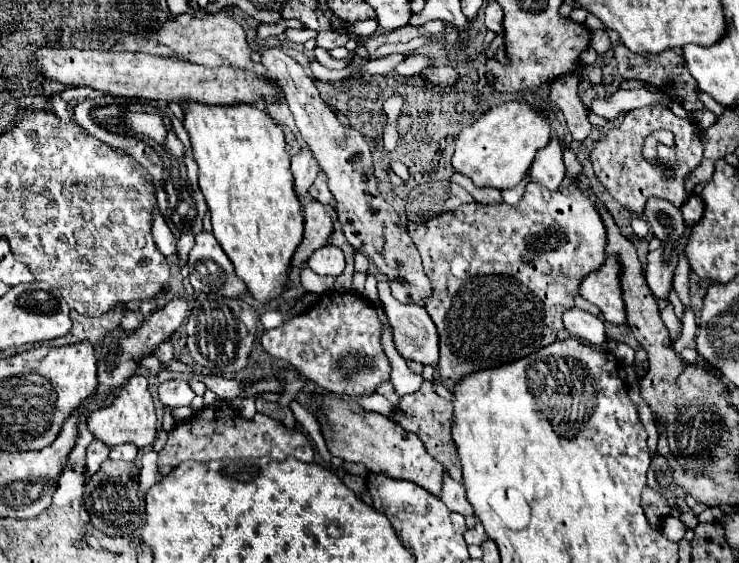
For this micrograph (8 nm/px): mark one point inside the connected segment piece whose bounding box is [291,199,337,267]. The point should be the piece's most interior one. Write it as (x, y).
(319, 219)

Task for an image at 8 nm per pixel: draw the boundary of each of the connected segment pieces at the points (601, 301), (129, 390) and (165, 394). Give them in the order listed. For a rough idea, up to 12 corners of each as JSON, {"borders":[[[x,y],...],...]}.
{"borders":[[[609,255],[581,283],[609,323],[627,325],[621,263]],[[143,375],[89,415],[109,447],[151,447],[155,405]],[[173,379],[157,387],[161,405],[191,405],[189,383]]]}

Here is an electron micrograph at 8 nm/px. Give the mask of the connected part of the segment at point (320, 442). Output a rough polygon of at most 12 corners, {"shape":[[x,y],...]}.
{"shape":[[296,401],[289,407],[325,461],[332,455],[316,417]]}

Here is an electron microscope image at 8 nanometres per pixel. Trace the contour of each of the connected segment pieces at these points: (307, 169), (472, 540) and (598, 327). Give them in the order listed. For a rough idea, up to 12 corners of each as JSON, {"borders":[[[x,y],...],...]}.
{"borders":[[[311,151],[291,159],[295,195],[303,199],[319,165]],[[483,525],[467,529],[465,541],[469,545],[481,545],[487,541]],[[577,307],[563,313],[565,329],[585,343],[607,341],[603,321]]]}

